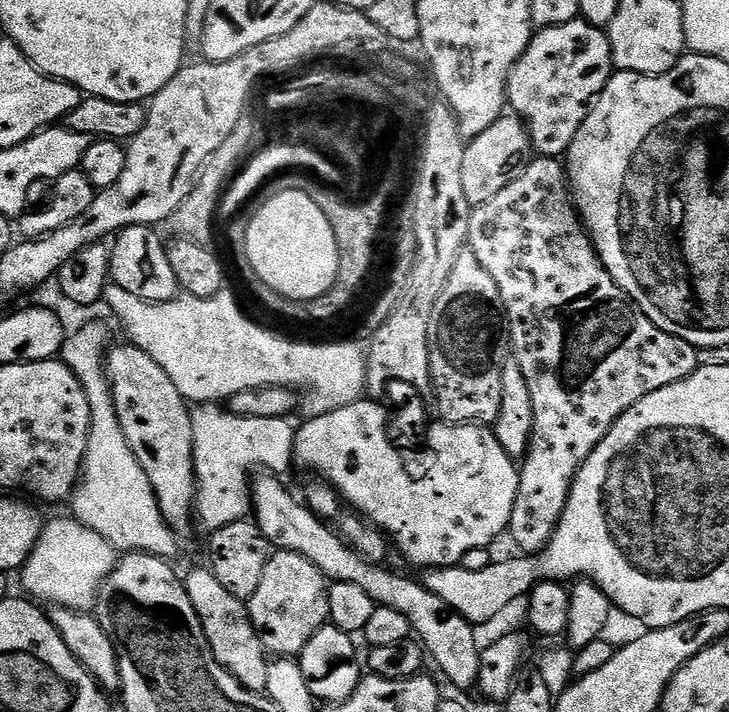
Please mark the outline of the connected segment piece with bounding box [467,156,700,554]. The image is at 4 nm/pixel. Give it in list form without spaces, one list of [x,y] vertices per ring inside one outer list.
[[[540,156],[529,160],[526,170],[506,186],[499,194],[494,194],[494,198],[473,207],[470,214],[470,230],[468,231],[467,247],[482,262],[486,274],[498,282],[498,290],[502,294],[504,303],[504,314],[508,321],[508,330],[510,333],[510,348],[514,353],[514,358],[518,366],[522,366],[522,374],[526,377],[526,386],[530,386],[530,399],[534,401],[534,430],[530,434],[528,443],[528,453],[522,457],[522,463],[519,465],[520,481],[518,482],[518,498],[514,498],[514,510],[510,514],[507,535],[512,536],[514,543],[520,547],[519,551],[524,554],[535,554],[542,551],[552,540],[554,530],[566,508],[568,495],[572,489],[574,478],[578,470],[590,458],[590,454],[606,438],[606,434],[612,429],[612,424],[619,416],[626,414],[630,406],[634,406],[646,394],[654,394],[654,390],[662,390],[662,386],[670,386],[682,378],[686,378],[692,372],[700,367],[696,357],[697,348],[690,342],[678,338],[674,334],[666,334],[642,310],[634,301],[625,294],[610,278],[610,274],[604,268],[604,263],[600,260],[600,255],[596,253],[596,247],[592,245],[592,239],[588,237],[588,229],[584,227],[584,221],[580,219],[580,214],[572,202],[572,194],[568,187],[568,174],[565,165],[554,156]]]

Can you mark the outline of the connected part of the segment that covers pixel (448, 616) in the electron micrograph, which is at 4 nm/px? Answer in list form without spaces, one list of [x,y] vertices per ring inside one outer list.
[[[260,474],[250,484],[250,508],[254,513],[254,523],[260,527],[273,549],[302,554],[302,558],[310,558],[310,562],[314,562],[314,566],[318,566],[329,581],[338,584],[354,582],[354,586],[362,586],[362,590],[370,594],[377,606],[398,610],[398,614],[403,614],[406,622],[410,622],[415,639],[424,645],[425,653],[431,663],[433,660],[440,667],[441,674],[456,688],[475,689],[482,648],[476,645],[477,629],[471,622],[446,606],[438,594],[430,594],[430,590],[426,590],[417,579],[414,581],[387,572],[380,568],[384,566],[379,563],[359,556],[333,529],[333,533],[328,529],[331,527],[303,499],[296,500],[295,494],[280,480],[283,479],[272,474]]]

